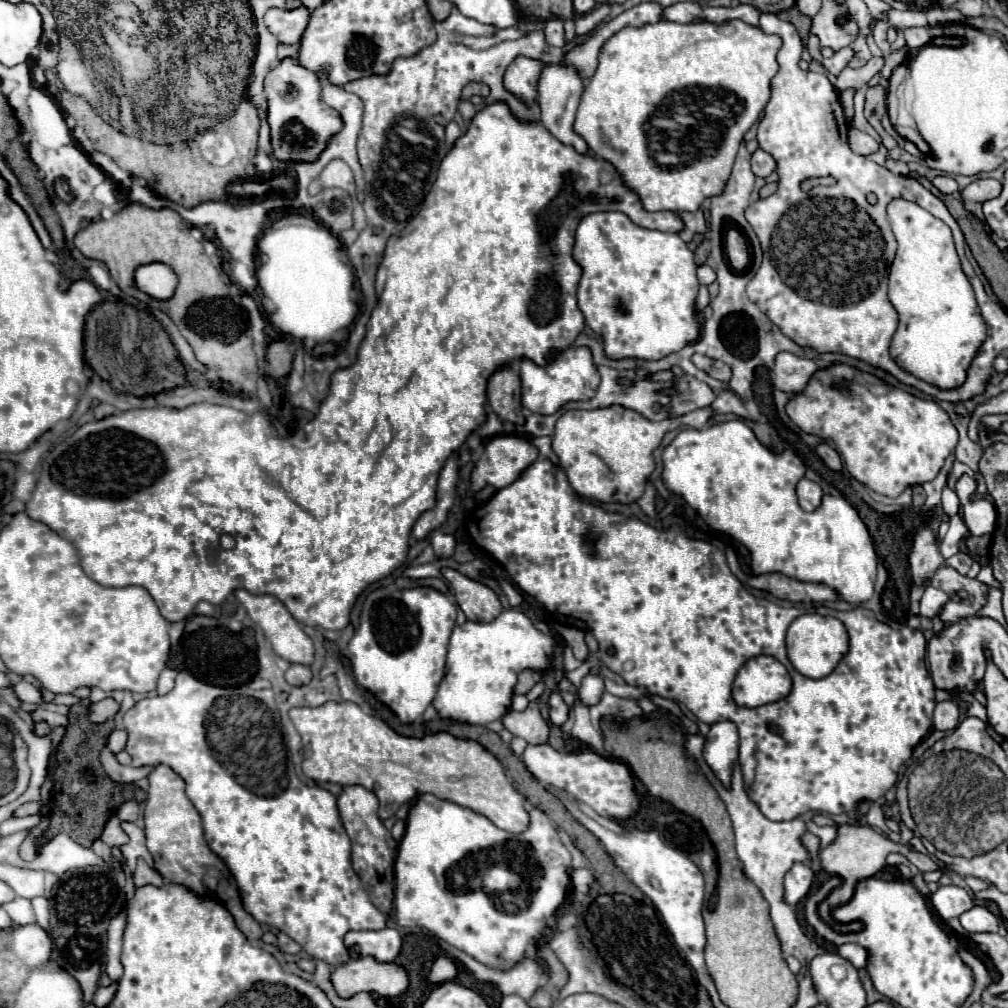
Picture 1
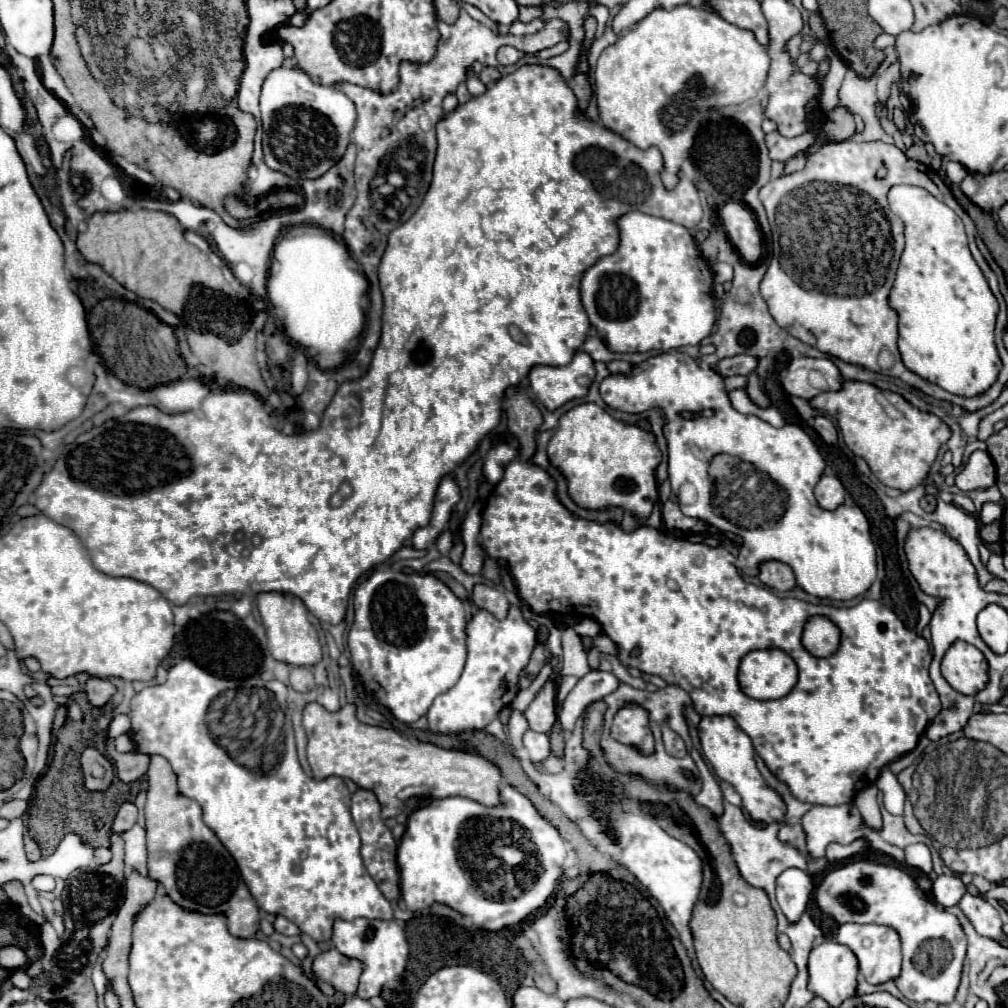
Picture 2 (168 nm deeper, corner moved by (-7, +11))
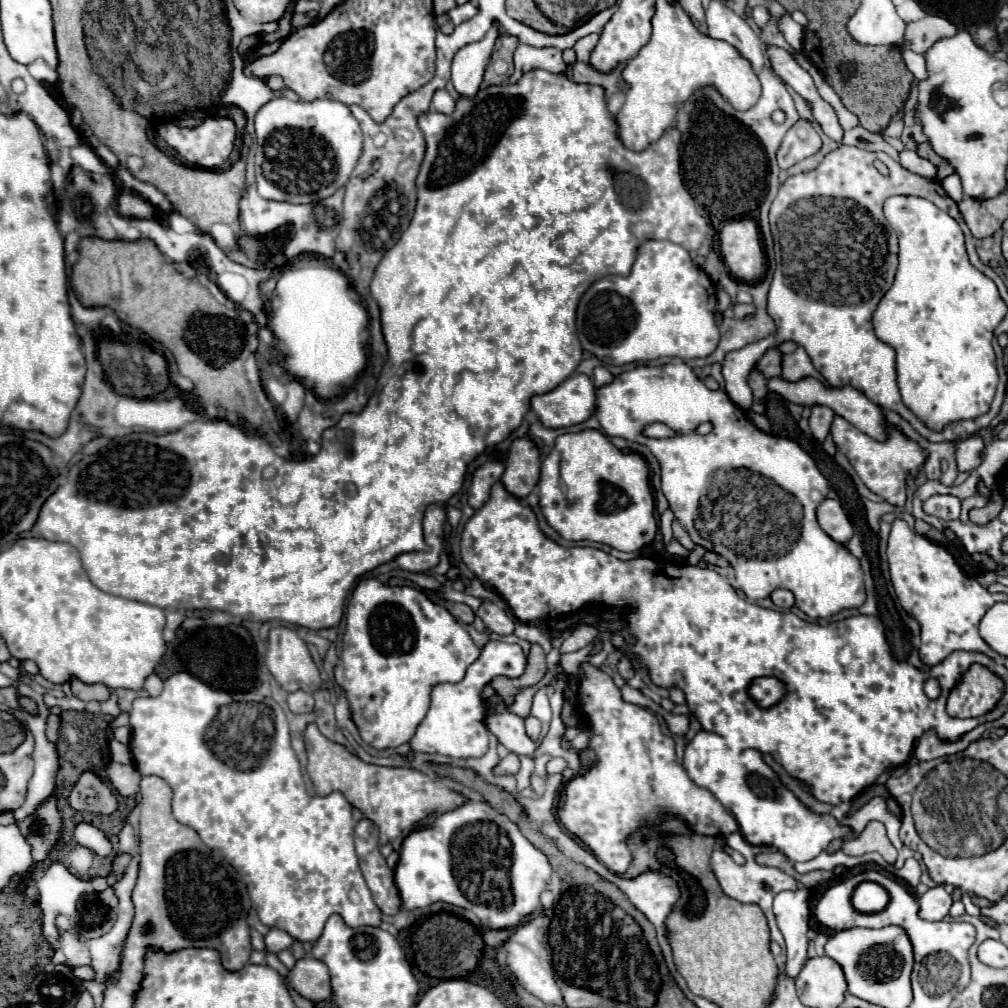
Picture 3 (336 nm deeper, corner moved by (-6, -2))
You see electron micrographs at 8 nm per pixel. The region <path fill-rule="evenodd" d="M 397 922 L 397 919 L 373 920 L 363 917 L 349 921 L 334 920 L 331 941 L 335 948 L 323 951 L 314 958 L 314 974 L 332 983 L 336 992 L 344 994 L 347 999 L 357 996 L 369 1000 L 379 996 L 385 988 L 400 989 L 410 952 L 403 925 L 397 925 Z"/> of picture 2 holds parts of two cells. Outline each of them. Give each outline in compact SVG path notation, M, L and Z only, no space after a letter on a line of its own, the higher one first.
M363 917L349 921L334 920L331 938L333 946L346 958L358 959L365 967L359 978L357 997L369 1000L371 997L379 996L385 988L400 989L410 952L403 925L397 925L397 922L397 919L373 920Z
M336 948L323 951L316 956L312 967L318 978L332 983L336 992L344 994L347 999L356 996L359 978L365 969L358 959L346 958Z

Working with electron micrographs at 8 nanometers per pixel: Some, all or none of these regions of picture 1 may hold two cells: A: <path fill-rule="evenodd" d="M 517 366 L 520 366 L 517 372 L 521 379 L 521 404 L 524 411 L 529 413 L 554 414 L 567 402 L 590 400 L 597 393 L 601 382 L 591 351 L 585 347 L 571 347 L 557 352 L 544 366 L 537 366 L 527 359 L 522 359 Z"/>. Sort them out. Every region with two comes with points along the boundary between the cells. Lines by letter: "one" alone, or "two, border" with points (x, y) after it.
A: one

